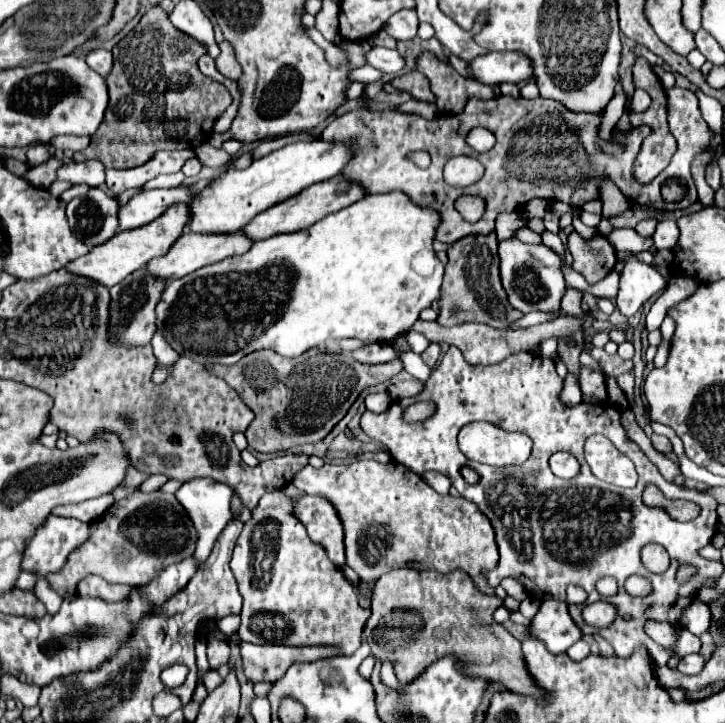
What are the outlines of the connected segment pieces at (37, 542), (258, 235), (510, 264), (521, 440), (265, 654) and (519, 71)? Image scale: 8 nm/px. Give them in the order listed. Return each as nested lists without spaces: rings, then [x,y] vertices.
[[[48,516],[48,520],[40,526],[40,530],[36,530],[34,538],[28,540],[28,546],[26,546],[26,552],[24,552],[24,560],[22,560],[22,568],[24,570],[30,570],[30,572],[36,572],[38,574],[38,582],[36,582],[36,588],[34,588],[34,594],[38,600],[44,602],[46,610],[50,614],[56,614],[60,604],[62,604],[62,598],[52,590],[48,588],[48,582],[46,582],[46,574],[48,572],[58,572],[64,562],[66,562],[66,556],[76,548],[80,546],[90,534],[90,524],[84,524],[76,518],[62,518],[62,516]]]
[[[330,178],[330,180],[324,180],[324,182],[318,182],[318,184],[312,184],[310,188],[302,190],[300,194],[288,198],[286,202],[280,202],[264,212],[260,212],[256,218],[252,218],[252,222],[248,222],[248,226],[242,228],[244,236],[250,238],[250,240],[264,240],[264,238],[270,238],[274,234],[284,234],[284,232],[294,232],[294,230],[304,230],[312,224],[316,224],[318,220],[322,220],[324,216],[332,214],[332,212],[338,212],[346,206],[350,206],[352,202],[360,200],[364,196],[362,188],[344,180],[344,178]]]
[[[518,238],[500,242],[500,276],[502,286],[508,292],[510,304],[520,312],[558,312],[562,296],[566,292],[566,280],[562,272],[564,258],[546,244],[524,244]]]
[[[485,421],[463,426],[457,439],[468,459],[492,466],[522,464],[532,450],[532,440],[526,434],[506,432]]]
[[[240,642],[242,672],[252,682],[258,682],[258,680],[276,682],[286,674],[286,670],[294,662],[314,662],[336,654],[342,654],[342,652],[336,648],[324,648],[324,646],[290,648],[290,646],[256,646],[248,642]]]
[[[488,52],[470,62],[470,70],[484,84],[518,84],[532,78],[532,58],[520,52]]]

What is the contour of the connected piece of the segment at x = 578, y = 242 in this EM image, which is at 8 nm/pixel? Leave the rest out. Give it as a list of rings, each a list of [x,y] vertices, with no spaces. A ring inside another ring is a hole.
[[[576,230],[568,236],[568,248],[574,256],[572,268],[580,272],[588,284],[596,284],[616,264],[616,250],[606,240],[606,236],[596,234],[592,238],[582,238]]]

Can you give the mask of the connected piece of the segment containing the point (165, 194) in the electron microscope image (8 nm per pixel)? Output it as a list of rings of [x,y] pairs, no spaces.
[[[170,188],[170,190],[146,190],[132,196],[126,204],[118,208],[118,230],[132,230],[144,226],[158,218],[174,202],[190,202],[194,194],[188,188]]]

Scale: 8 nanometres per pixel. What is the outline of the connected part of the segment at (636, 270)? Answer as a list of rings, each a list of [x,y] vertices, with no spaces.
[[[630,252],[622,262],[624,262],[624,270],[620,274],[616,308],[626,318],[630,318],[650,296],[662,292],[668,286],[668,280],[652,264],[640,262],[634,252]]]

